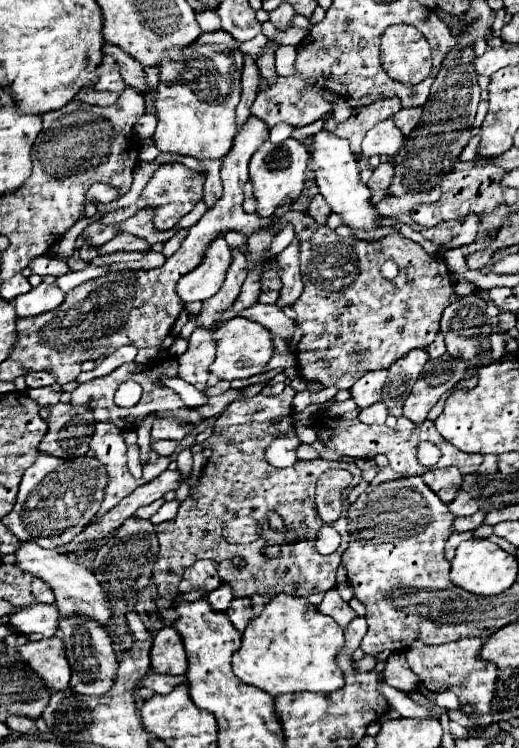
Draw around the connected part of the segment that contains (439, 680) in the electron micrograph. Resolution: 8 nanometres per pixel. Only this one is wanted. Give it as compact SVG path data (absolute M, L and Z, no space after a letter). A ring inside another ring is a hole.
M468 637L468 639L458 639L454 643L448 643L448 645L426 645L424 641L414 641L414 645L410 645L410 649L404 653L410 669L420 677L420 681L430 691L456 693L462 711L466 715L472 715L476 729L478 726L475 717L491 715L494 681L498 677L496 665L490 665L490 661L482 661L482 657L478 657L480 651L482 651L482 639Z

